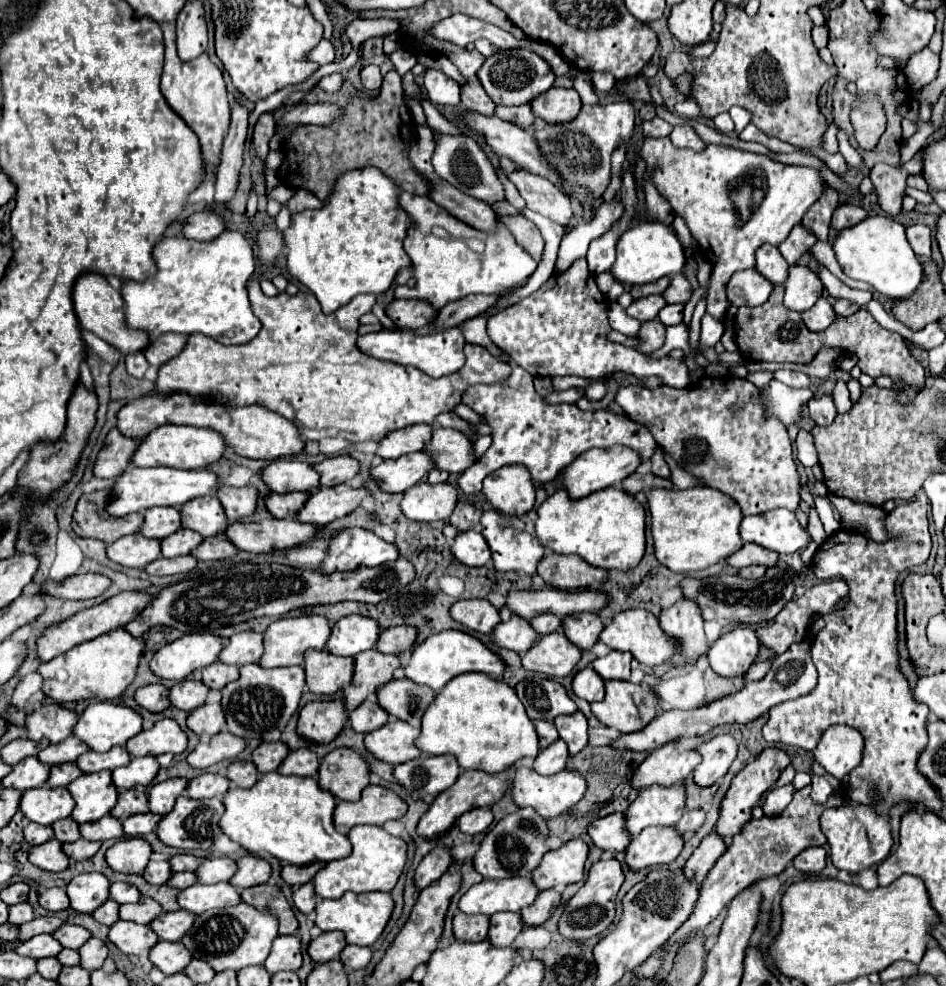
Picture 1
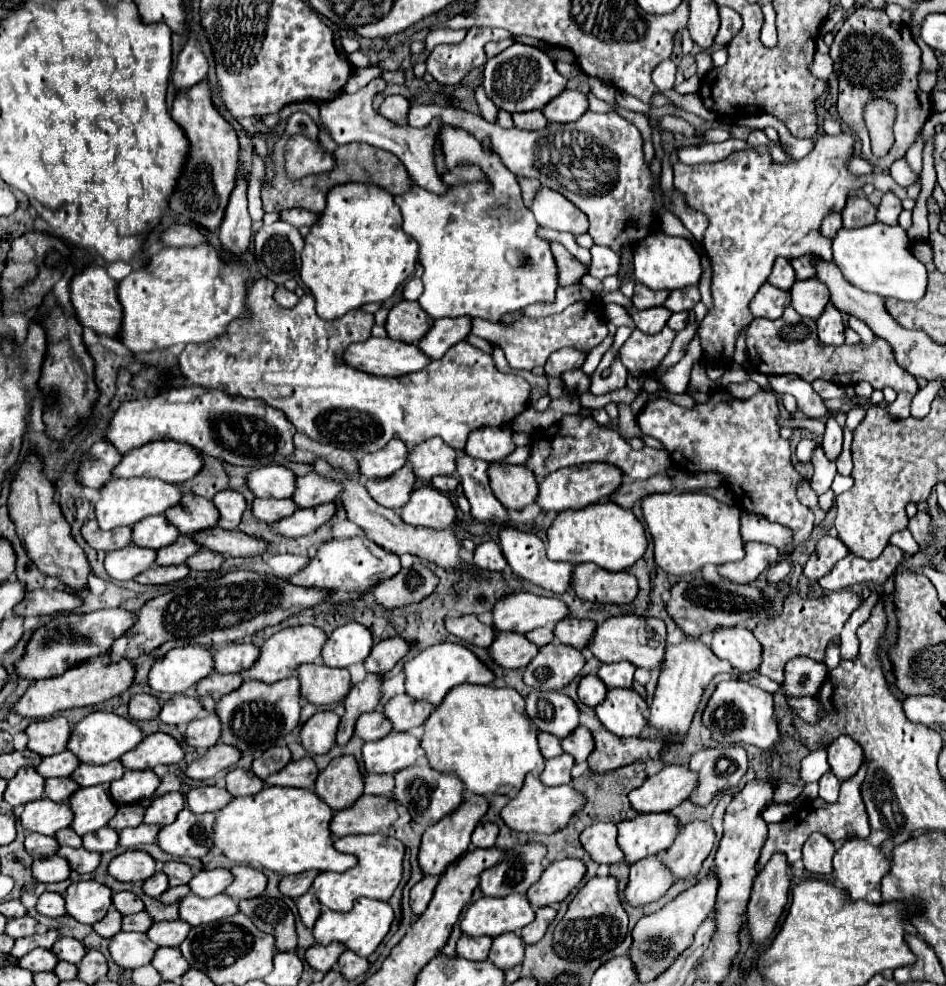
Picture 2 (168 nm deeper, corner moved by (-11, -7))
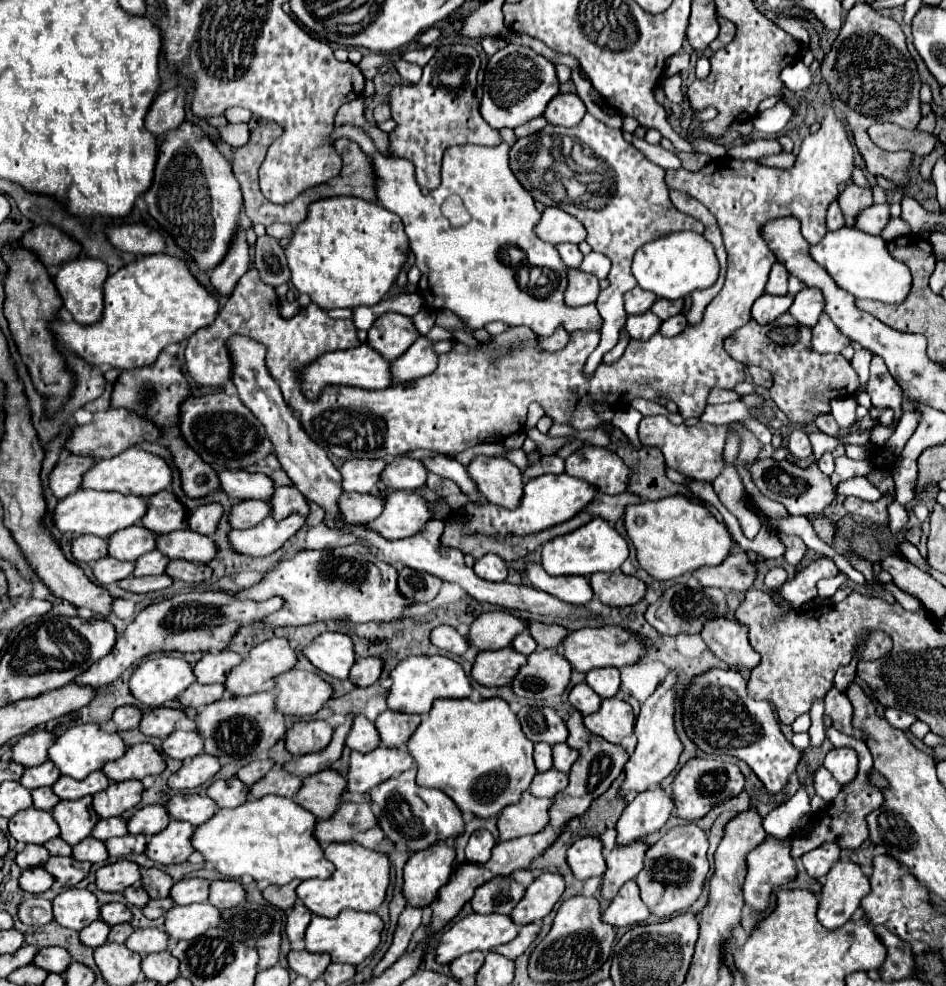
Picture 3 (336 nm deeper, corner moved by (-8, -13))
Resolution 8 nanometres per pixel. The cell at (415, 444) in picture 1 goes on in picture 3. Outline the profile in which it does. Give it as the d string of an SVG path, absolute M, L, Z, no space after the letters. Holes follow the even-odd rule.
M350 459L340 467L344 493L370 493L386 465L384 459Z

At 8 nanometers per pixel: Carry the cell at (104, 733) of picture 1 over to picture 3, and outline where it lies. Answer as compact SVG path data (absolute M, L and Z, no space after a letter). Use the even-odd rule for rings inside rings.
M90 723L90 725L76 725L66 729L50 747L48 751L48 759L54 763L54 767L58 767L58 771L62 775L68 775L72 779L84 779L86 775L90 775L92 771L100 771L102 765L106 765L108 761L120 759L126 751L124 741L118 737L118 733L106 733L100 729L100 725Z

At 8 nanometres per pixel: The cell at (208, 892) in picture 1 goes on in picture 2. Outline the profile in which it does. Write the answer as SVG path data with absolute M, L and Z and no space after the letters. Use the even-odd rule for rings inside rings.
M191 893L179 905L179 917L193 927L219 921L221 917L229 917L233 913L239 913L239 905L225 893L215 895L211 899L203 899Z

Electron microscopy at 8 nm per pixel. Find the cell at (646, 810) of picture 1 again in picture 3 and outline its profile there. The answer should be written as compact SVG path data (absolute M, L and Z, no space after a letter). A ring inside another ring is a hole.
M614 829L604 831L600 839L604 845L604 859L606 859L606 871L602 875L602 897L612 901L618 889L626 881L638 875L648 847L644 843L632 843L630 847L618 847L618 843L614 843L616 839Z

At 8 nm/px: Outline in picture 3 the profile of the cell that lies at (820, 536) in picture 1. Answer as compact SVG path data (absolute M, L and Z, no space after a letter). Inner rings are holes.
M844 455L844 457L838 457L836 459L836 469L830 475L830 481L834 485L838 485L838 483L842 483L846 479L852 479L852 477L858 477L858 475L868 475L872 469L874 467L868 465L866 461L852 461L852 459L848 459Z

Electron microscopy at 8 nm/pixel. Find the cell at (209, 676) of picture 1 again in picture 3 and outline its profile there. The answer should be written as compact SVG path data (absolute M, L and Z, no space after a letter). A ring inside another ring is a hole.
M192 683L180 697L178 701L182 703L182 707L194 707L196 711L200 711L202 707L218 701L224 697L224 685L214 683L214 685L200 685L200 683Z

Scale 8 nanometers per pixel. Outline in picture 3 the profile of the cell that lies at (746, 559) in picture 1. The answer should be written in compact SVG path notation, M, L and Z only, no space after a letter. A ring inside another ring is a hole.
M746 553L728 555L720 565L700 567L694 571L694 577L702 583L702 587L718 587L730 591L748 591L754 583L756 567L748 561Z

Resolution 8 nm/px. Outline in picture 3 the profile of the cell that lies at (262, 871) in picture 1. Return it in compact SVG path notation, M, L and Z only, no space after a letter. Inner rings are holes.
M216 879L210 883L210 897L208 903L218 909L230 909L244 901L244 887L238 881L230 879Z

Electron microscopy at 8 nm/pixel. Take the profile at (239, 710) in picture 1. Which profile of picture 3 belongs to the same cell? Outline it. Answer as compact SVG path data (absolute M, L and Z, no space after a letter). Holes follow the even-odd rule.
M274 691L256 693L250 697L224 697L202 707L196 715L196 731L204 739L204 753L216 757L222 765L232 761L256 761L276 745L284 733L284 715L274 711Z

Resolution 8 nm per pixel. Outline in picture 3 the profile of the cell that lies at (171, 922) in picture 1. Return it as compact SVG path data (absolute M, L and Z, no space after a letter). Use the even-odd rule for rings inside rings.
M136 929L126 939L126 947L142 957L148 953L164 951L166 943L168 943L168 935L162 929Z

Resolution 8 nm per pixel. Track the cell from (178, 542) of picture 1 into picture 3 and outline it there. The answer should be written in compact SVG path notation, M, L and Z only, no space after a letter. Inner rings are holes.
M150 551L148 555L142 555L138 561L134 561L134 575L142 577L142 575L162 575L166 569L166 563L170 559L166 559L166 555L158 555L158 551Z

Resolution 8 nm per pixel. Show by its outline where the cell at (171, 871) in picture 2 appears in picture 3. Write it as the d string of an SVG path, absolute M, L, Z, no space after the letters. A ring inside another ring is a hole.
M152 867L152 869L142 869L142 889L148 893L150 899L162 899L168 897L170 887L174 885L172 877L166 875L164 871Z

